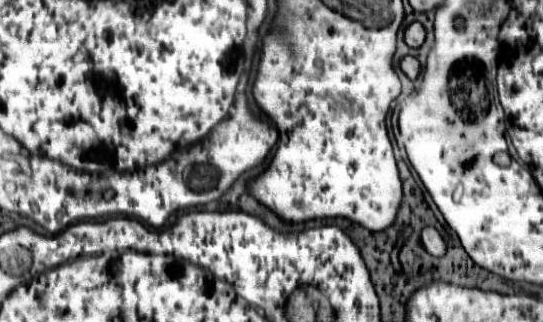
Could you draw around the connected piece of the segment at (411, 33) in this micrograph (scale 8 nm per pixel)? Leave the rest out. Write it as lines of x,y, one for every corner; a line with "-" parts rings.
412,22
412,24
408,24
406,30
404,30
404,40
406,40
406,44
408,44
410,48
422,46
424,36
426,36
426,32
424,32
424,26
422,26
420,22

